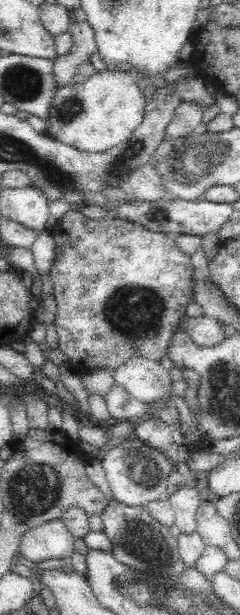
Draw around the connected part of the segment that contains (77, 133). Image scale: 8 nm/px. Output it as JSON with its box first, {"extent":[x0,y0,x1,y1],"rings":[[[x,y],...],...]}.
{"extent":[44,68,145,153],"rings":[[[109,68],[86,82],[59,87],[49,102],[44,133],[81,151],[105,153],[129,138],[131,131],[139,126],[145,107],[143,89],[128,86],[123,72]]]}

